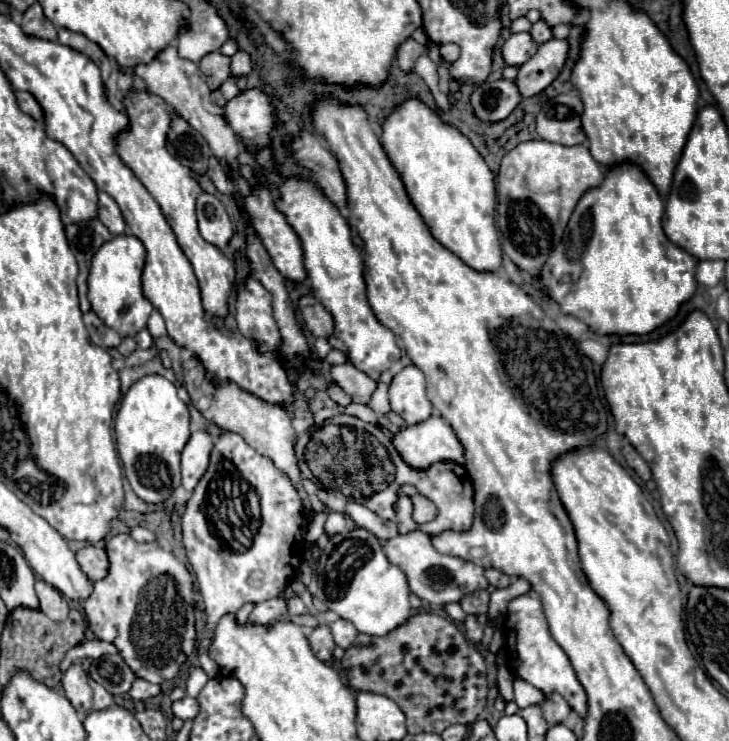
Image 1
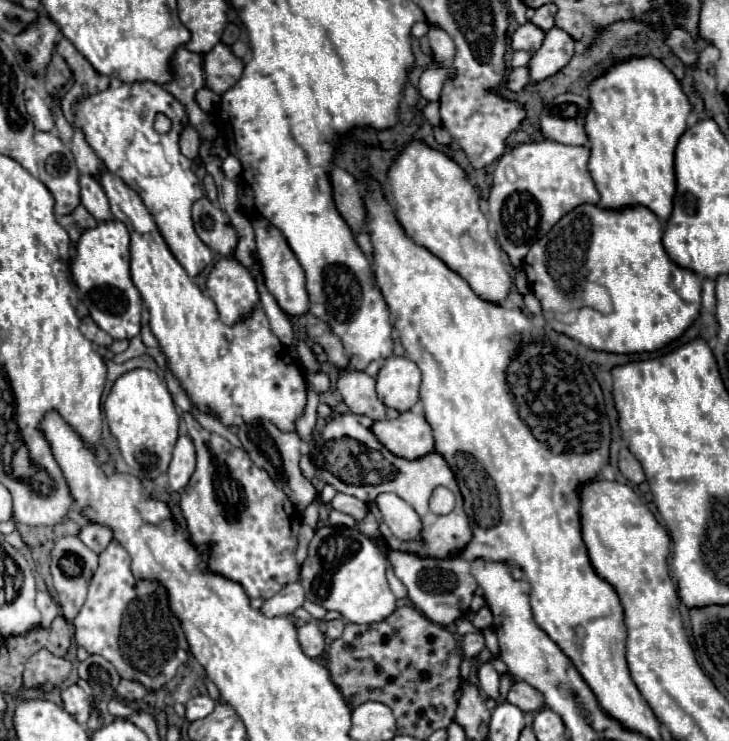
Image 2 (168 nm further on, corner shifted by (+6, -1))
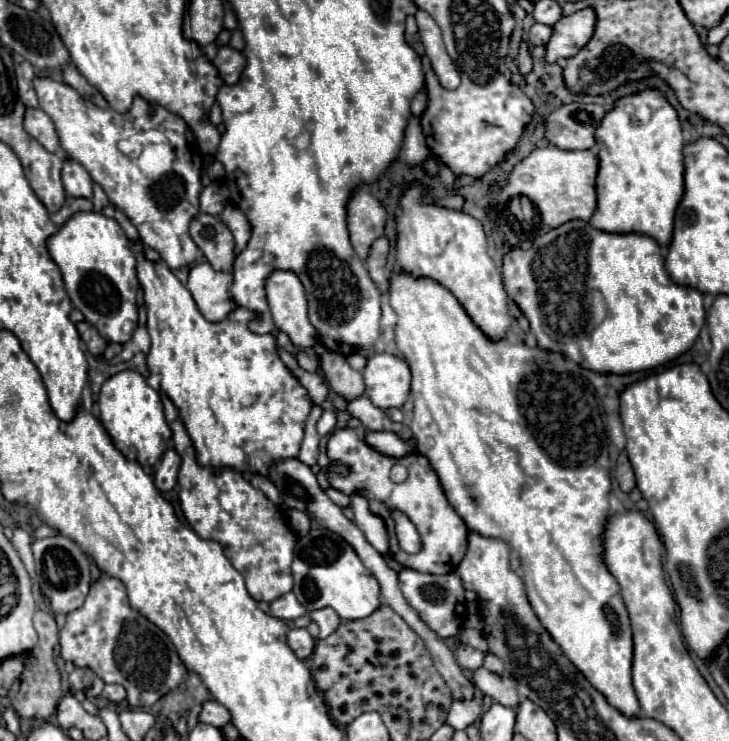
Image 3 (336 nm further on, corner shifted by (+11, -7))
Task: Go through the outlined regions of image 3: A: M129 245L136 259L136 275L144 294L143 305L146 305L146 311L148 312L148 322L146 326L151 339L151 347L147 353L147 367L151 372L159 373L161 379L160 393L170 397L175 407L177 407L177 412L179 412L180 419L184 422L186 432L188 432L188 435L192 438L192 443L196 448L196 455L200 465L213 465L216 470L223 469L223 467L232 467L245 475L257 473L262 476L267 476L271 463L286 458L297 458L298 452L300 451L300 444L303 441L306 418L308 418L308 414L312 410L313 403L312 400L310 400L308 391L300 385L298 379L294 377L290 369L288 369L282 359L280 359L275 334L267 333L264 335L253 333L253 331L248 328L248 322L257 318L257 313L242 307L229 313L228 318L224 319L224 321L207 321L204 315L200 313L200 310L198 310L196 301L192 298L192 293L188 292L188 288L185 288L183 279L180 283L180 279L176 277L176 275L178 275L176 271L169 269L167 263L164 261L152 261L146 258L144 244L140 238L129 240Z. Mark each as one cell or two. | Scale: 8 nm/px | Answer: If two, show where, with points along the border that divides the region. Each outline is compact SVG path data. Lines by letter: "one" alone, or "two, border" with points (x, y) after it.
A: one

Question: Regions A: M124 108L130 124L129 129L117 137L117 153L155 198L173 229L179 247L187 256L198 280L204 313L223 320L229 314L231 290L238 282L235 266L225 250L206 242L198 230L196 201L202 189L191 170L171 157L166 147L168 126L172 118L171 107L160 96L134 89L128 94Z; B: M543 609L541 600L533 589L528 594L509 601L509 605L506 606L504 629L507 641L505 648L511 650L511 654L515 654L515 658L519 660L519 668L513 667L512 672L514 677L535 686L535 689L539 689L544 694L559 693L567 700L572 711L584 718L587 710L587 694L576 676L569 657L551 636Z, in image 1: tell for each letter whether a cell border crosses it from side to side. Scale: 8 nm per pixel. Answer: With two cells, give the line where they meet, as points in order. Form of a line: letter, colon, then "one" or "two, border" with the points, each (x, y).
A: one
B: one

